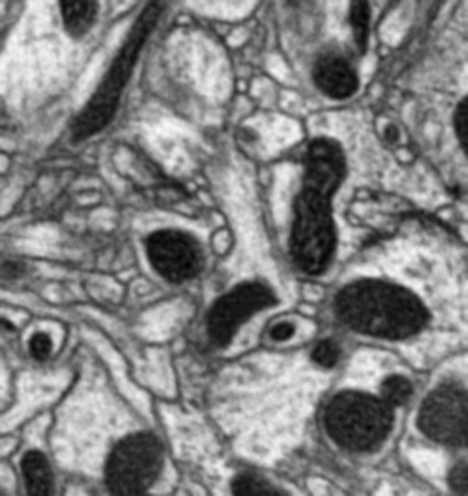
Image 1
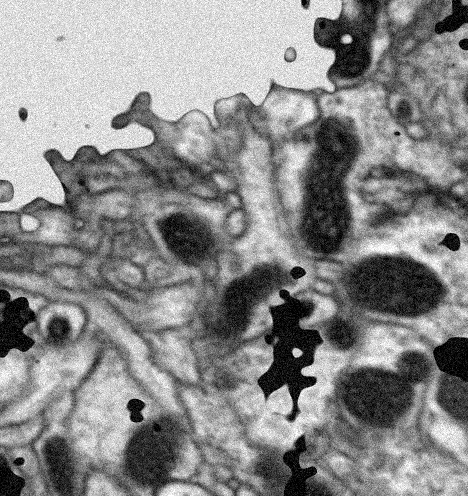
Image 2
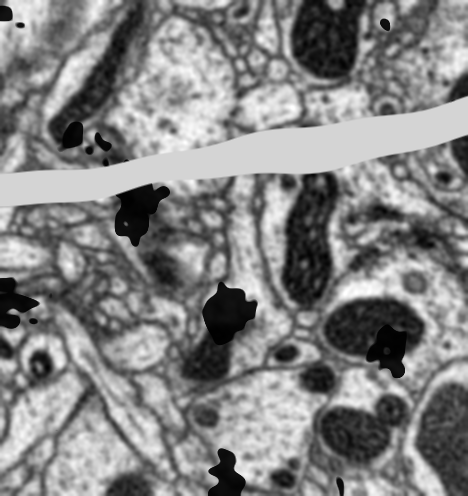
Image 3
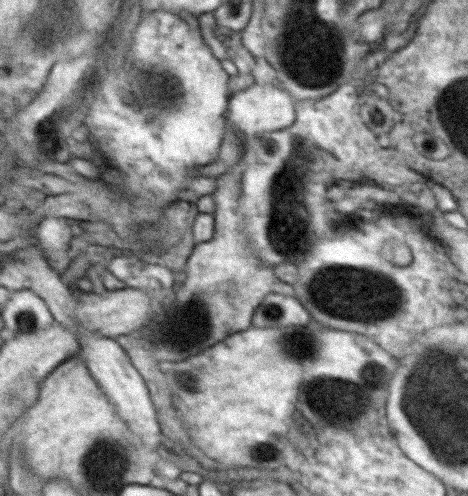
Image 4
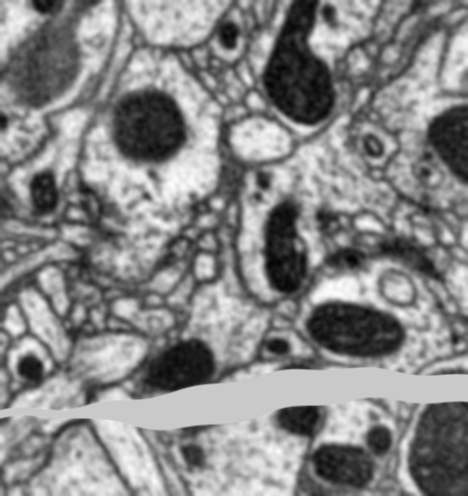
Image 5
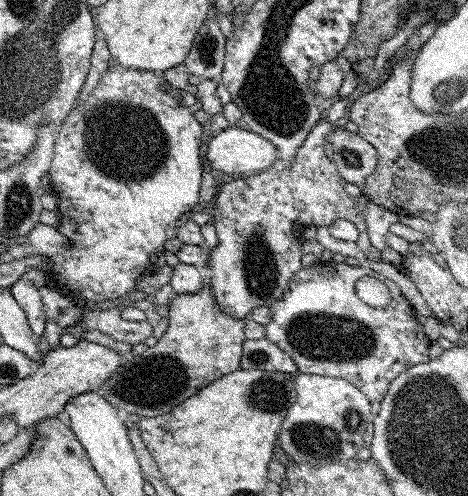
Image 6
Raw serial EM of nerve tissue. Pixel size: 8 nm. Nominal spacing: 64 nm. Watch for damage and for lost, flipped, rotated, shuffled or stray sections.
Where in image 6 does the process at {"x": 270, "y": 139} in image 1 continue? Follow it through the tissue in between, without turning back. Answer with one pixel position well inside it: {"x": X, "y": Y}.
{"x": 235, "y": 151}

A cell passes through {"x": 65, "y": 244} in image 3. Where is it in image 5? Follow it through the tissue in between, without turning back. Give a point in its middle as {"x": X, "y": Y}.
{"x": 53, "y": 281}

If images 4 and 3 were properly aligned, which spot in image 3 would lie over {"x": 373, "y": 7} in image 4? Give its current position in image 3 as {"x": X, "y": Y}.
{"x": 382, "y": 1}

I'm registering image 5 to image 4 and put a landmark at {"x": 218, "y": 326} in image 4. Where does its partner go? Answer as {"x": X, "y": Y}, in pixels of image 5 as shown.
{"x": 223, "y": 362}

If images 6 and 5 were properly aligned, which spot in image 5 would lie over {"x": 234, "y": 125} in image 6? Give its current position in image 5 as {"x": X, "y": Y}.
{"x": 254, "y": 109}

